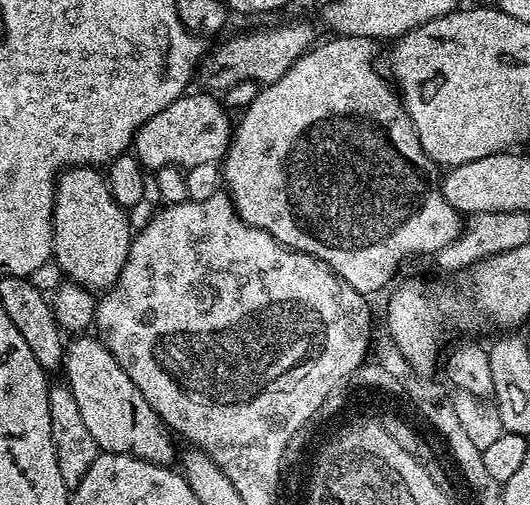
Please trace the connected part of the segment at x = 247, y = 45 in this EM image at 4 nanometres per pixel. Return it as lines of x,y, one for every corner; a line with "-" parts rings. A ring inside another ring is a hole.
282,24
279,28
262,28
259,32
250,32
247,36
234,36
226,40
214,53
203,59
197,73
202,79
201,86
207,93
221,94
245,80
255,80
255,85
274,84
290,67
316,43
314,28
310,24

